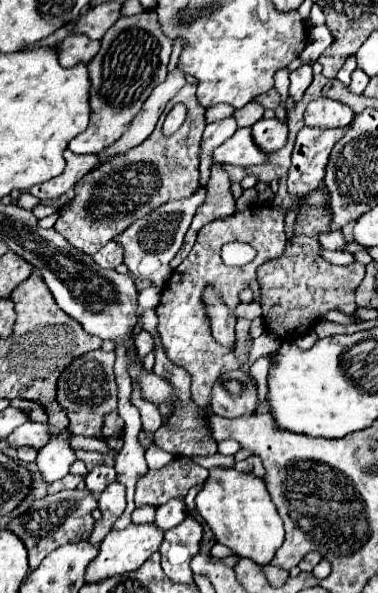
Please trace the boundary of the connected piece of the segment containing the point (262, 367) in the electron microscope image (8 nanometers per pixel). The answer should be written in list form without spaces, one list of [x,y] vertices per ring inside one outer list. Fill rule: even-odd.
[[[267,357],[257,359],[250,367],[250,373],[257,381],[258,385],[258,399],[260,405],[266,400],[267,395],[267,376],[270,367],[270,360]]]

